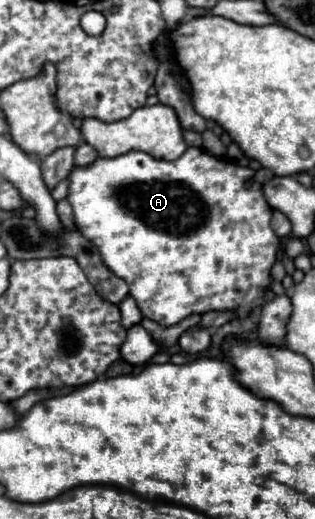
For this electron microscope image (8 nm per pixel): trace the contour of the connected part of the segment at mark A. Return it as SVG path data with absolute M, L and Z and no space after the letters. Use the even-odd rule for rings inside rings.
M188 147L184 151L184 155L178 157L176 161L154 159L142 151L136 151L136 153L130 151L130 153L114 157L114 159L98 157L94 163L90 163L90 167L76 167L74 165L72 171L68 173L68 181L70 181L70 185L68 185L68 197L66 199L72 205L72 215L74 215L74 223L76 223L78 231L86 239L90 239L90 243L94 243L98 247L106 267L110 267L110 271L114 271L114 275L118 275L120 279L124 279L128 283L130 297L134 297L142 315L160 323L162 327L176 325L192 313L202 315L206 311L236 311L240 315L246 315L246 313L250 313L254 299L262 297L262 293L268 289L270 267L276 261L276 251L278 251L280 239L276 237L276 233L270 227L272 209L262 195L262 185L254 179L254 169L242 167L242 165L228 161L228 159L218 159L210 153L206 153L204 149Z

